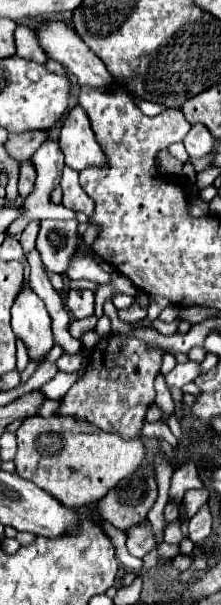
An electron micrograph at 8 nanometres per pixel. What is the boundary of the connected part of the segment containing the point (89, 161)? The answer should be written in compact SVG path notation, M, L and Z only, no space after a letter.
M74 106L60 130L60 150L66 156L66 166L74 170L84 170L90 166L106 166L108 158L104 156L86 112L80 106Z

